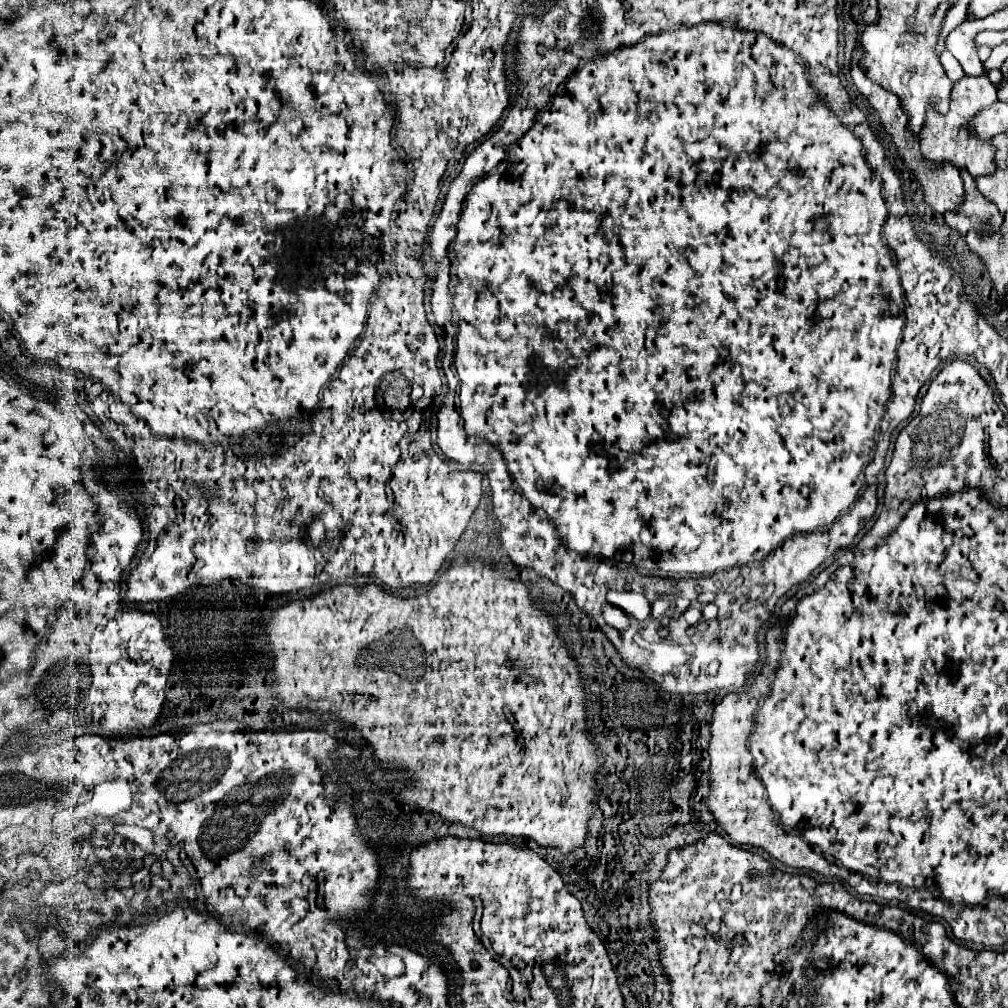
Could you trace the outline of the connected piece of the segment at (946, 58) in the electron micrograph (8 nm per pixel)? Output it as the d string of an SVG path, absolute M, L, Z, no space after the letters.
M943 50L941 52L941 64L945 66L945 70L947 70L947 74L951 76L951 80L953 82L957 82L961 76L965 76L965 72L963 72L963 68L961 68L961 64L947 52L947 50Z

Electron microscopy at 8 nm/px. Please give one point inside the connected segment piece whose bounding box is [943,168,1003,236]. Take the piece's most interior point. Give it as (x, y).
(976, 211)

